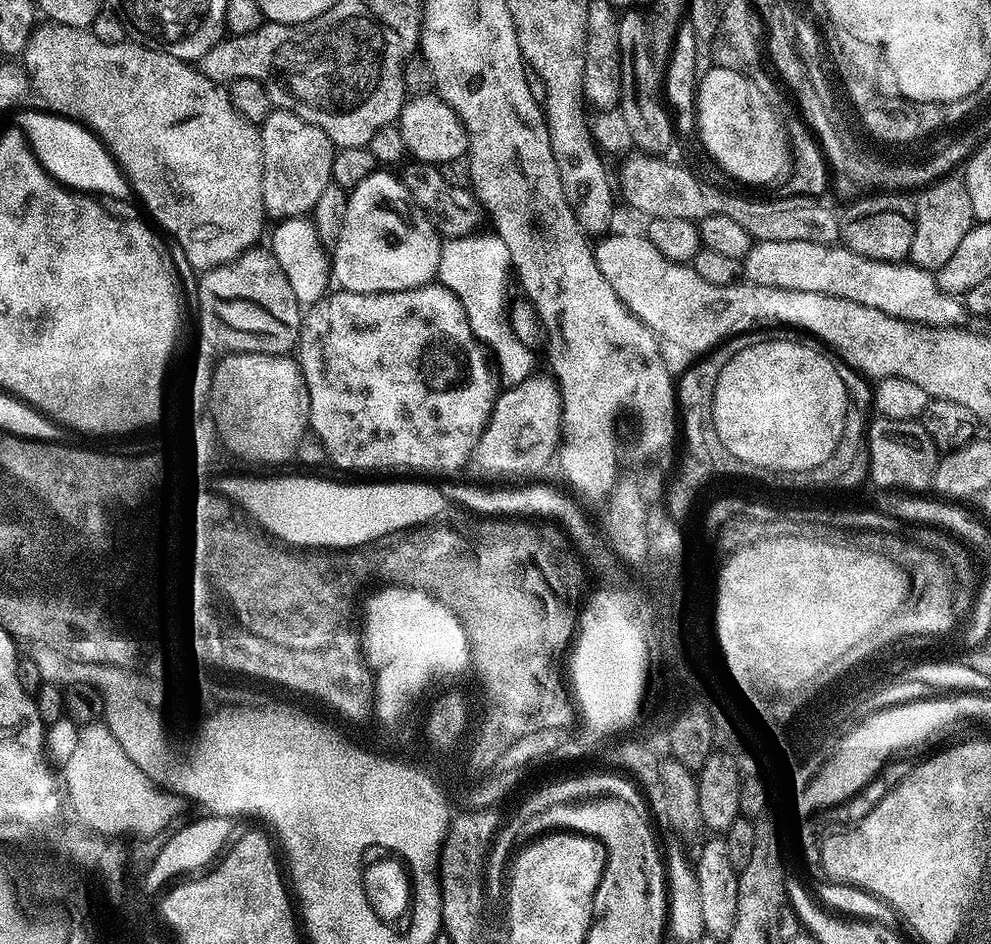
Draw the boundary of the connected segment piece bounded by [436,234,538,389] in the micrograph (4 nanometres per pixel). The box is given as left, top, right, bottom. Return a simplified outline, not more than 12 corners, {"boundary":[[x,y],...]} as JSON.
{"boundary":[[494,234],[445,239],[436,275],[462,302],[499,383],[537,371],[512,332],[510,250]]}

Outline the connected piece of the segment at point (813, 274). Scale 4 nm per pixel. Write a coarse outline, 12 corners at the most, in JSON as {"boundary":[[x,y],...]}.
{"boundary":[[762,240],[754,284],[830,294],[919,324],[965,305],[929,269]]}

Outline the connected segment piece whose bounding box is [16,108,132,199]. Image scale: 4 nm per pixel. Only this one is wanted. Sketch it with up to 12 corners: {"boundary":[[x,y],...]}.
{"boundary":[[46,110],[16,114],[49,176],[86,194],[131,197],[91,131]]}

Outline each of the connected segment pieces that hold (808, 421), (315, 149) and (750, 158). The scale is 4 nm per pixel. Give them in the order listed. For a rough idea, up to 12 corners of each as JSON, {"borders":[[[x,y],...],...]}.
{"borders":[[[819,347],[738,350],[714,426],[741,465],[828,462],[850,401]],[[293,112],[258,128],[264,211],[308,216],[332,183],[332,139]],[[709,67],[696,90],[704,148],[744,184],[788,160],[759,84]]]}

